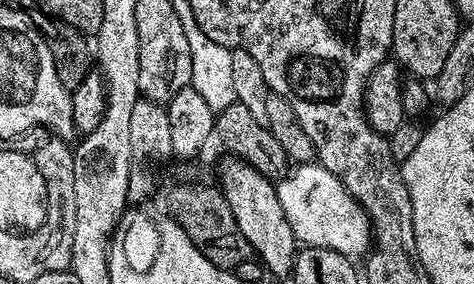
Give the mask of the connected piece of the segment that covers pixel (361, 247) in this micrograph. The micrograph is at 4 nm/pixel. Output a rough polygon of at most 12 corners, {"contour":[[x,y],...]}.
{"contour":[[299,164],[275,185],[302,245],[368,257],[373,223],[340,176]]}

